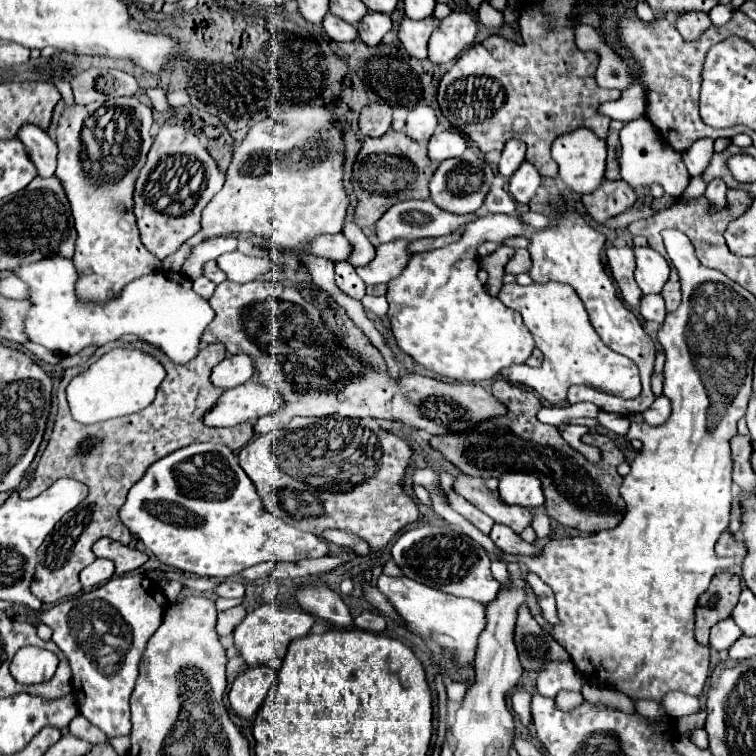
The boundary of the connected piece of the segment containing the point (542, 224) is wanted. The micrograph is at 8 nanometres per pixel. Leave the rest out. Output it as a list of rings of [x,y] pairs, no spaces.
[[[530,212],[530,214],[524,214],[524,216],[520,216],[520,218],[524,220],[524,224],[530,226],[530,230],[542,230],[542,228],[550,228],[550,226],[552,226],[550,218],[544,216],[544,214],[534,214],[534,212]]]

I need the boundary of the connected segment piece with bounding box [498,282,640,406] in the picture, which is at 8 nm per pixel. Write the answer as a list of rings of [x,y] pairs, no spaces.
[[[512,282],[500,290],[498,298],[508,308],[522,314],[526,328],[534,334],[536,346],[544,352],[544,362],[540,368],[525,364],[514,365],[500,372],[502,378],[514,384],[518,382],[530,386],[546,402],[554,406],[566,402],[566,390],[572,384],[586,384],[620,398],[636,398],[636,394],[640,394],[640,376],[636,364],[630,358],[610,350],[598,338],[592,324],[588,322],[584,304],[578,298],[578,294],[572,290],[572,286],[558,282],[520,286]]]

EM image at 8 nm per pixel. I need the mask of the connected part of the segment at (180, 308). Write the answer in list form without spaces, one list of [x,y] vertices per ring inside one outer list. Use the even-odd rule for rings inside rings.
[[[44,258],[32,266],[14,270],[30,286],[32,308],[26,316],[26,334],[32,342],[52,352],[72,356],[86,346],[104,346],[124,334],[136,334],[160,346],[174,362],[188,362],[198,354],[204,328],[212,322],[214,310],[208,300],[192,290],[192,282],[178,272],[154,272],[130,282],[118,298],[106,304],[78,304],[74,296],[76,270],[68,258]]]

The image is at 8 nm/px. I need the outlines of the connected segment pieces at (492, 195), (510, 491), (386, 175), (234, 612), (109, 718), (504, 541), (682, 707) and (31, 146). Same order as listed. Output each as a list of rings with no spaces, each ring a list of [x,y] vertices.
[[[498,186],[490,188],[490,192],[484,200],[484,206],[488,212],[502,212],[502,214],[514,214],[516,212],[516,202],[512,200],[512,196]]]
[[[506,472],[500,476],[500,498],[508,504],[538,508],[544,504],[542,482],[526,472]]]
[[[386,132],[380,138],[366,138],[352,166],[352,188],[356,196],[354,222],[360,228],[372,228],[374,222],[400,200],[426,200],[428,182],[436,166],[426,156],[426,144],[412,142],[404,132]]]
[[[236,606],[236,608],[230,608],[226,612],[220,612],[218,614],[218,624],[216,624],[216,632],[220,636],[228,636],[232,634],[232,630],[244,620],[246,616],[246,608],[244,606]]]
[[[126,574],[126,576],[114,576],[100,588],[86,592],[82,596],[76,596],[72,600],[60,602],[48,610],[34,611],[32,614],[40,622],[52,628],[52,640],[56,646],[64,652],[64,656],[70,662],[72,668],[72,694],[76,698],[76,704],[80,708],[80,714],[84,714],[94,726],[98,726],[108,738],[114,736],[126,736],[130,734],[130,694],[134,688],[134,682],[138,678],[138,666],[146,648],[146,642],[156,632],[156,628],[162,622],[164,608],[168,606],[166,596],[160,592],[162,586],[152,582],[148,576],[142,574]]]
[[[494,524],[492,532],[490,532],[490,538],[498,548],[502,548],[508,554],[526,554],[526,556],[530,556],[530,554],[540,552],[540,548],[534,548],[532,544],[524,542],[518,534],[514,534],[514,530],[510,526],[504,526],[504,524]]]
[[[684,692],[666,694],[662,704],[672,718],[682,718],[682,716],[688,716],[688,714],[696,714],[700,710],[700,700],[696,696],[688,696]]]
[[[32,124],[24,126],[20,130],[18,138],[26,146],[26,152],[30,154],[30,160],[32,160],[32,164],[38,170],[38,176],[40,178],[54,176],[54,170],[56,170],[56,152],[58,152],[56,150],[56,142],[52,142],[50,136],[44,130],[40,130],[40,128],[32,126]]]

